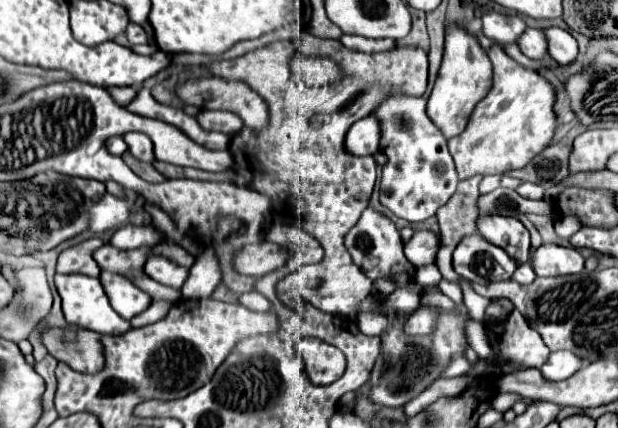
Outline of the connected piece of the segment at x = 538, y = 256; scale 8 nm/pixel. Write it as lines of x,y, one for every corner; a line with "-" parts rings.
543,243
531,255
533,269
539,277
557,277
573,275
583,271
583,257
573,247
561,247
555,243

